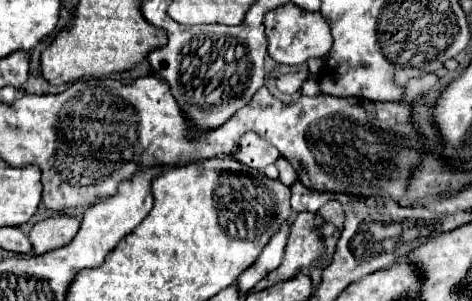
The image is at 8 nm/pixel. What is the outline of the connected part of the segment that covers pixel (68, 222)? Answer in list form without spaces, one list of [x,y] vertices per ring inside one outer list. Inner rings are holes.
[[[54,216],[54,218],[38,222],[30,230],[32,252],[44,254],[44,252],[66,246],[76,236],[78,228],[80,228],[80,220],[70,216]]]

